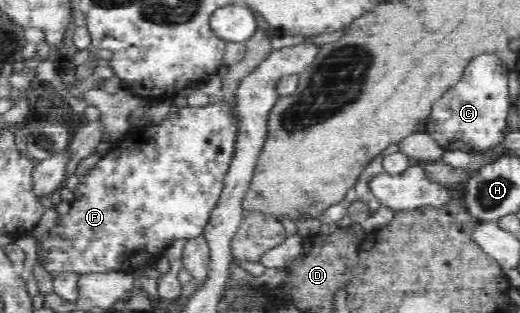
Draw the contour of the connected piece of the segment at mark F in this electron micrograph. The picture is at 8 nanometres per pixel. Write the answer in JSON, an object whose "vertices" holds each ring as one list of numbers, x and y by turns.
{"vertices":[[224,101,212,102,210,105,198,107,179,108,177,113,169,112,165,119,156,125,150,126,133,126,117,143,120,155,112,161,108,161,108,155,102,157,97,164,88,171,88,173,79,178,79,183,72,191,75,198,70,202,70,210,66,214,60,214,58,225,50,231,48,237,44,237,39,243,40,248,37,249,38,265,42,265,43,274,47,274,47,279,58,277,60,273,68,273,75,271,78,275,86,275,86,273,108,273,108,271,122,271,126,273,134,273,139,268,153,265,155,259,160,257,164,251,168,250,175,241,190,240,201,237,204,234,205,226,210,220,212,209,218,205,220,193,224,189,224,177,232,163,234,157,234,147,236,147,236,135,238,135,238,117,234,114,228,103]]}

